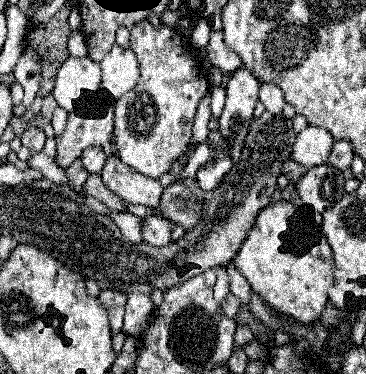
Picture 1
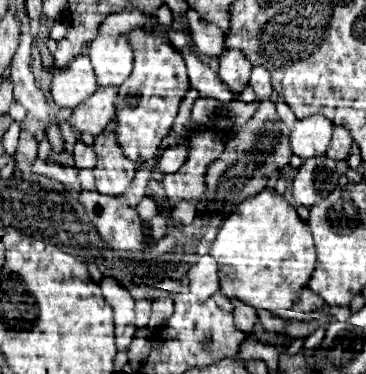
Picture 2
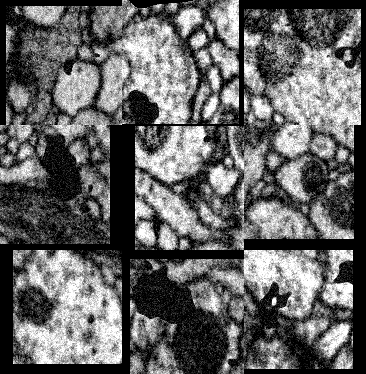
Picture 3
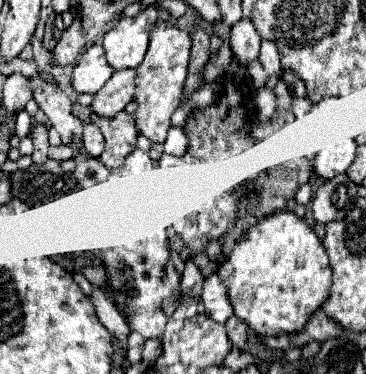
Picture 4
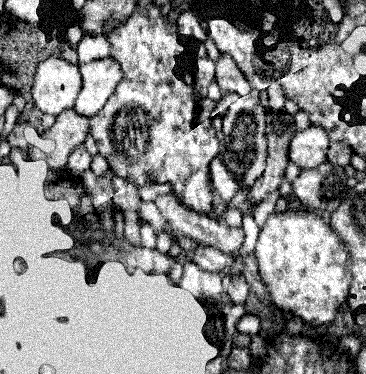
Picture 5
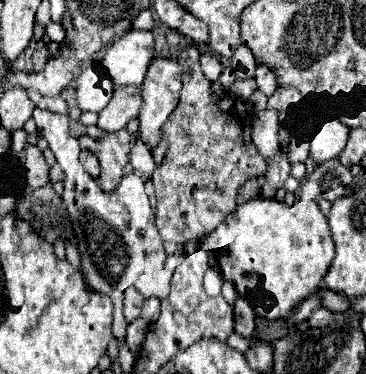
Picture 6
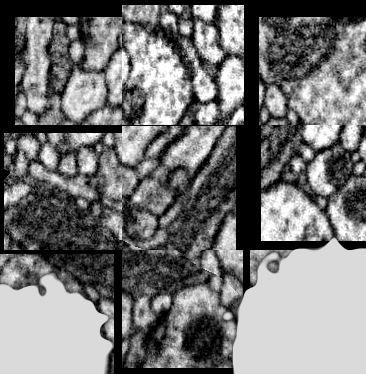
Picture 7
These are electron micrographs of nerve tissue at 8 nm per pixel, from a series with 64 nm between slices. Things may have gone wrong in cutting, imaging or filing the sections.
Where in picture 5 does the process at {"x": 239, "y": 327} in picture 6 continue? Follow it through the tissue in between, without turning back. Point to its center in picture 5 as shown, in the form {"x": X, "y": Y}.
{"x": 238, "y": 292}

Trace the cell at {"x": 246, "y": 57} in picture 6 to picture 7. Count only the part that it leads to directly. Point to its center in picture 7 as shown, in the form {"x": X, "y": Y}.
{"x": 233, "y": 80}

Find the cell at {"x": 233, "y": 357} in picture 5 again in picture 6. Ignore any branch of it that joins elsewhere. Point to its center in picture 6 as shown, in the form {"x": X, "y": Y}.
{"x": 261, "y": 358}

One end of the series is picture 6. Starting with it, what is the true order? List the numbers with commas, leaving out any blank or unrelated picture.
6, 4, 2, 7, 1, 3, 5

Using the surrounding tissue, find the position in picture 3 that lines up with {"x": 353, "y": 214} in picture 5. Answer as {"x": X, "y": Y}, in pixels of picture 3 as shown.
{"x": 331, "y": 207}

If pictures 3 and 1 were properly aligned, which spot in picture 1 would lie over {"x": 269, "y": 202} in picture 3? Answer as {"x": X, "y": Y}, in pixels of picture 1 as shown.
{"x": 282, "y": 213}

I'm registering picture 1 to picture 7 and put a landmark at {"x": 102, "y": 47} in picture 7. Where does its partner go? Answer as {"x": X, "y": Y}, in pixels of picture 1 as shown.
{"x": 99, "y": 38}

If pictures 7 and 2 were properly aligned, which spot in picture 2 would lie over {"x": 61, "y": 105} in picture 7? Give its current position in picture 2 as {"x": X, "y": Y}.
{"x": 45, "y": 92}

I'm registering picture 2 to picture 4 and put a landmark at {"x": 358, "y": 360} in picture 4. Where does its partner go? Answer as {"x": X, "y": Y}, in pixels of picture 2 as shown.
{"x": 365, "y": 340}

